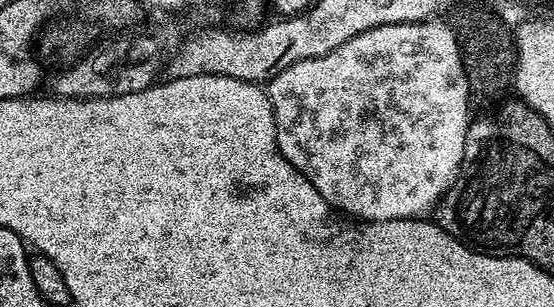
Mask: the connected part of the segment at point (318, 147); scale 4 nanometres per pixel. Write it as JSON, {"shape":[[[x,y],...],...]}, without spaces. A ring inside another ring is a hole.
{"shape":[[[435,18],[412,21],[407,24],[386,24],[368,29],[366,33],[344,42],[339,48],[320,57],[298,61],[287,69],[281,70],[269,81],[268,91],[272,110],[276,118],[276,142],[278,152],[292,167],[328,201],[330,207],[350,218],[368,220],[412,220],[422,218],[435,207],[447,192],[455,187],[464,158],[466,129],[472,119],[470,112],[470,83],[466,81],[466,71],[462,65],[462,51],[458,49],[458,37],[449,23],[441,24]]]}

